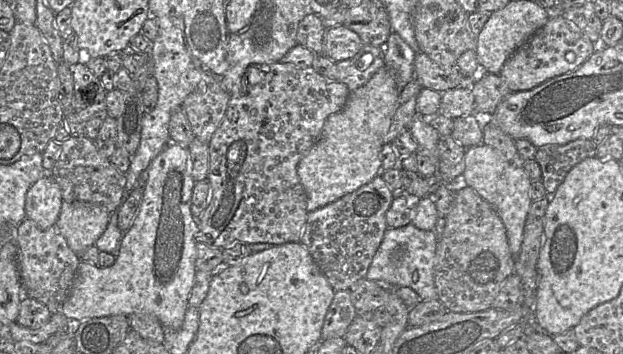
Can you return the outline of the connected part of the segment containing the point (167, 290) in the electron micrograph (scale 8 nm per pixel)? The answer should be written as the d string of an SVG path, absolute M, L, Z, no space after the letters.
M170 142L148 167L148 179L138 213L131 227L123 234L114 264L99 267L79 261L72 287L60 308L60 312L67 319L84 321L113 315L149 313L154 315L165 329L178 330L182 326L197 271L198 220L191 213L191 198L195 183L191 174L189 149Z

